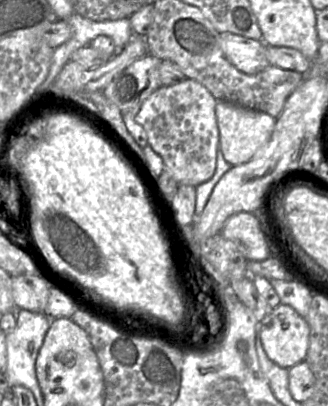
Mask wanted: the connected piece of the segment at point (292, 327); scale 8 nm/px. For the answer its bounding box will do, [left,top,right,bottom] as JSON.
[259,304,309,368]

